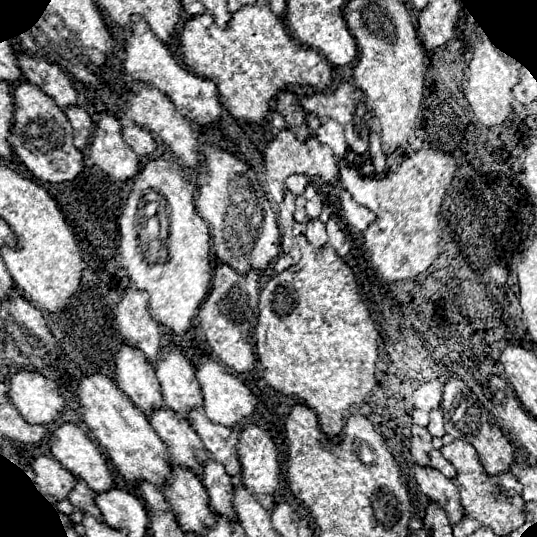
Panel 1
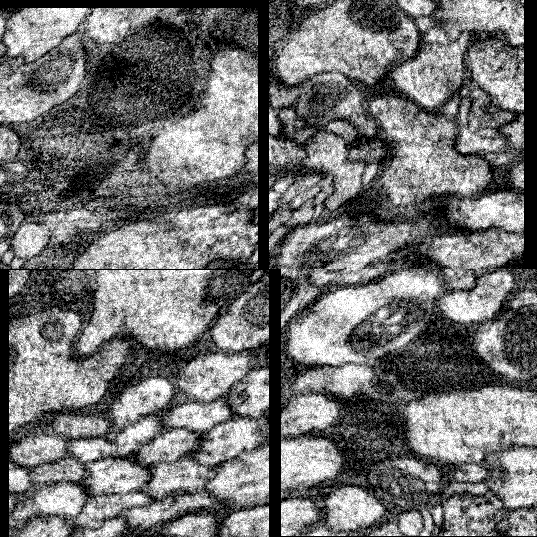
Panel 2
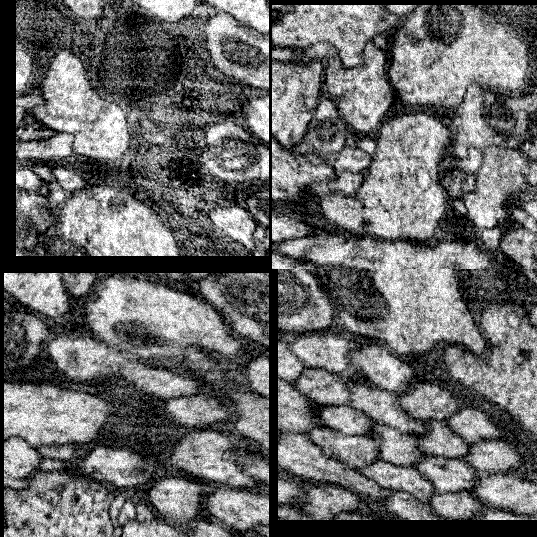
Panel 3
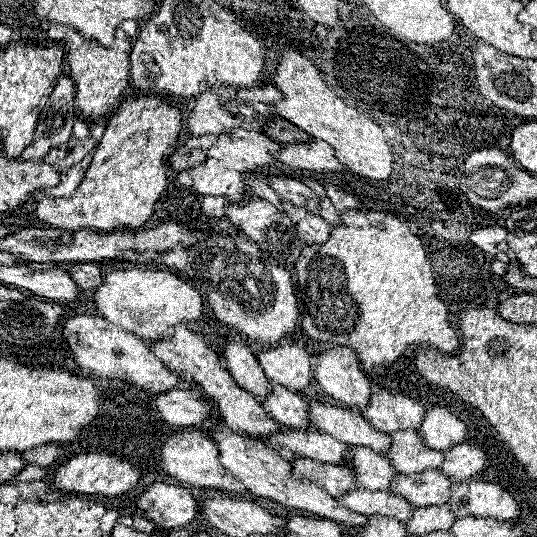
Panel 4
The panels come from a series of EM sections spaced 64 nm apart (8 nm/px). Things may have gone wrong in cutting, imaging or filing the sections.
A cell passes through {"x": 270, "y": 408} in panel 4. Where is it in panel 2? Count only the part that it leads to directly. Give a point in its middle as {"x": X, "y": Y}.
{"x": 197, "y": 417}

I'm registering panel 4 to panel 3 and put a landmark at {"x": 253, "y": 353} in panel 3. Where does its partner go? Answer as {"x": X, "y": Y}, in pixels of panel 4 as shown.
{"x": 234, "y": 344}

